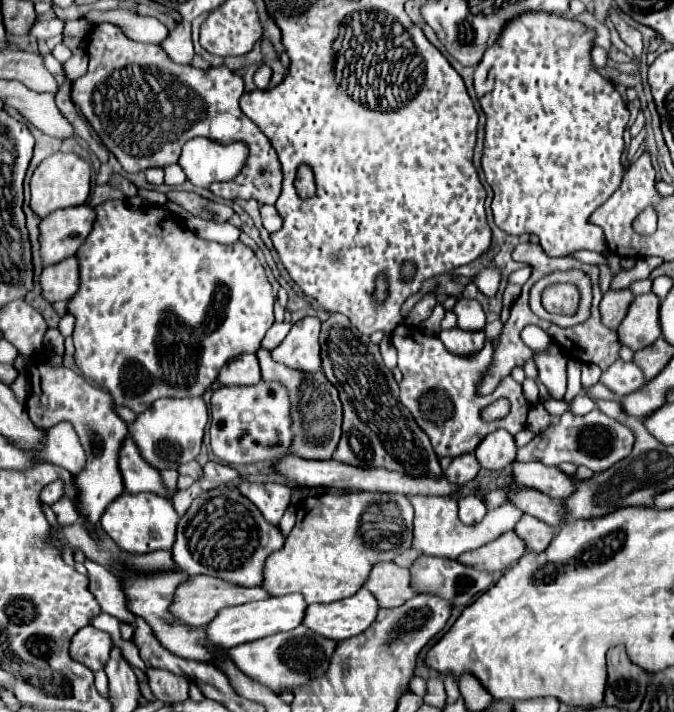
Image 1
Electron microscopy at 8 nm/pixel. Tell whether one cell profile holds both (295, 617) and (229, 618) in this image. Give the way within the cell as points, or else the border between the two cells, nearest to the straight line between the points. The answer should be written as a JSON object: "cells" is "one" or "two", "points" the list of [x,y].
{"cells":"one","points":[[262,616]]}

